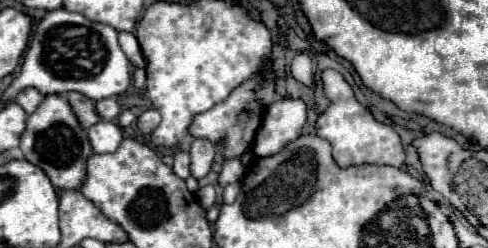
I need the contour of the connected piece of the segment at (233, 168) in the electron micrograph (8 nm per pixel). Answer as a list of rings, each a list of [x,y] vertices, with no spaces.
[[[230,159],[230,161],[224,161],[222,165],[222,171],[218,173],[218,183],[224,187],[224,185],[230,185],[230,183],[236,183],[242,175],[244,175],[244,165],[240,163],[240,159]]]

